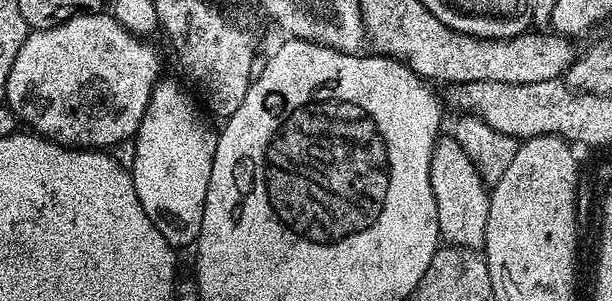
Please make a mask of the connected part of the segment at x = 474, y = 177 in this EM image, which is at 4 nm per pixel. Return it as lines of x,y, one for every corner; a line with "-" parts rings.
450,134
440,135
436,139
435,149
431,155
429,182
433,188
433,198
437,202
440,237
448,245
457,248
482,249
489,222
491,193
479,175
474,161

